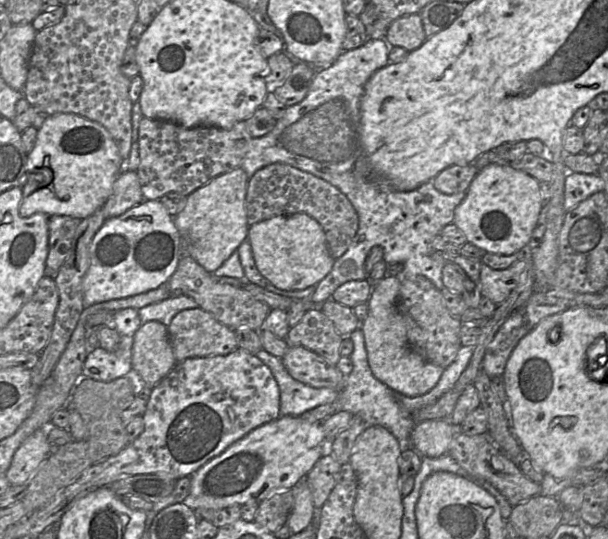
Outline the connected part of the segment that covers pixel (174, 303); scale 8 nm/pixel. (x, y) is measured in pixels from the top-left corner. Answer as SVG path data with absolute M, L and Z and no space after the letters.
M175 295L142 307L138 309L138 313L141 325L148 321L159 321L168 326L180 311L197 307L199 306L193 298L185 295Z

